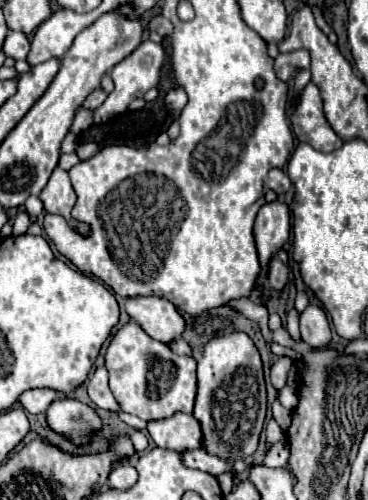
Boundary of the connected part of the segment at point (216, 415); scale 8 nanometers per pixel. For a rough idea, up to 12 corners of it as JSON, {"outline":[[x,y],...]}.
{"outline":[[210,340],[192,414],[202,448],[252,456],[266,418],[254,342]]}

